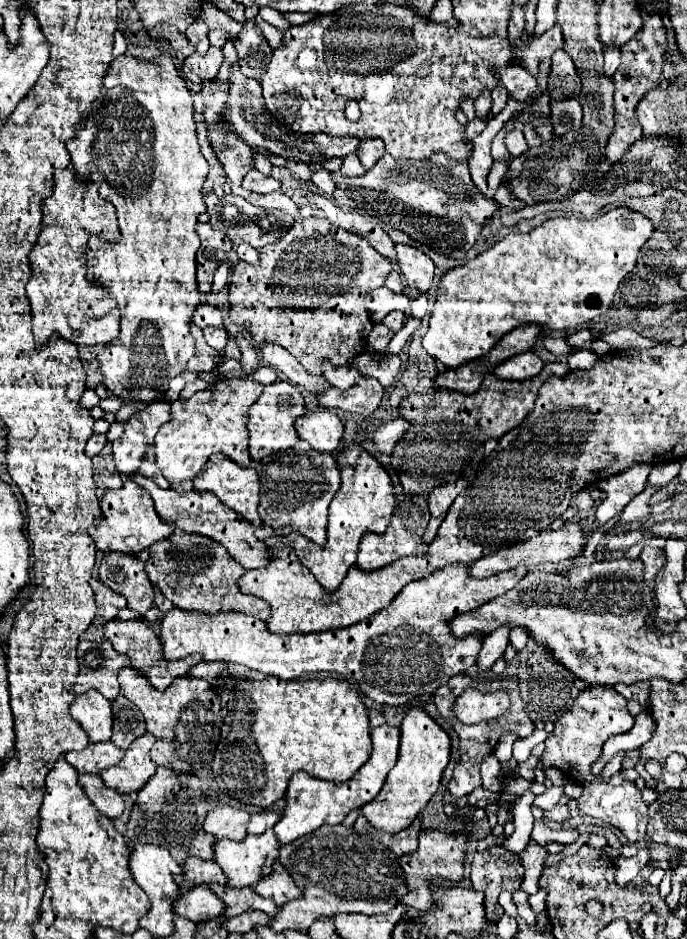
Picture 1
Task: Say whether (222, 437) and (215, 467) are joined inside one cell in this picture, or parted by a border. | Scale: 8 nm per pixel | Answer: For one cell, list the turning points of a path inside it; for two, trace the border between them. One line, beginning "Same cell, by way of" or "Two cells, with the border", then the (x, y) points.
Two cells, with the border (192, 480), (202, 471), (210, 456), (218, 452), (235, 460), (241, 467), (251, 467), (253, 465)

